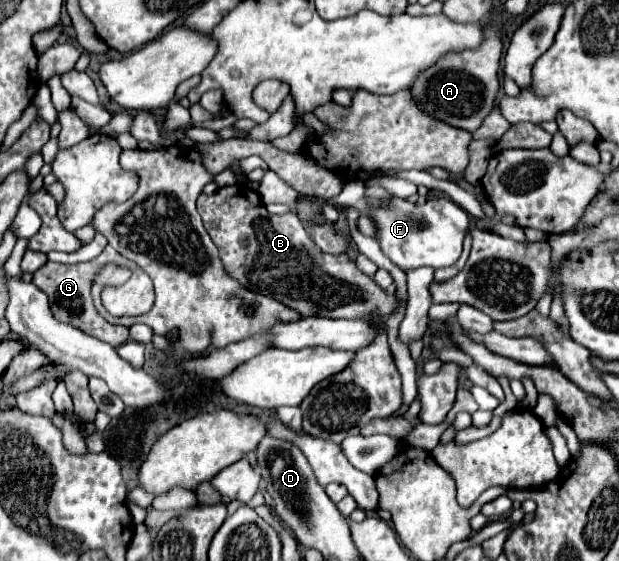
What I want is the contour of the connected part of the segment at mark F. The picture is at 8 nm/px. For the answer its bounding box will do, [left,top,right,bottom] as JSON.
[366,187,470,269]

